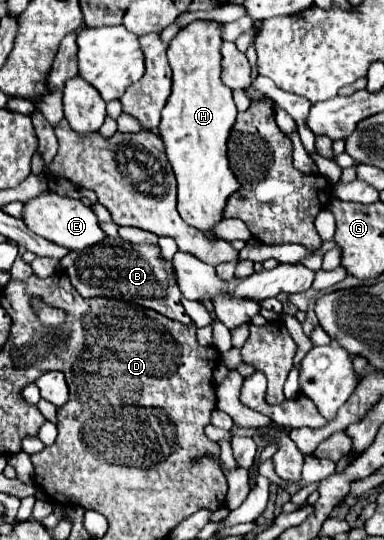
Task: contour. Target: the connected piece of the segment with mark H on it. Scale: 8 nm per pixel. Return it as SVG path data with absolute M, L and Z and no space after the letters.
M197 19L171 39L167 59L173 69L173 89L159 125L167 159L177 175L179 213L189 225L207 231L211 237L215 237L213 225L221 221L229 195L239 189L239 181L227 161L227 137L235 123L237 107L231 87L221 81L221 45L223 23L219 21Z

